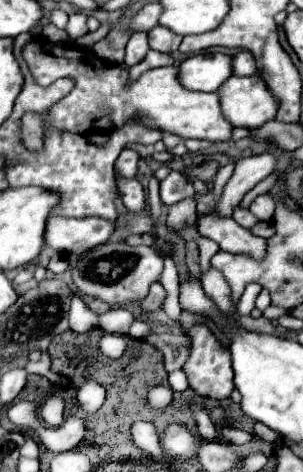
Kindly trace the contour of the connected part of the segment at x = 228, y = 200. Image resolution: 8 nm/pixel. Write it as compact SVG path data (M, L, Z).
M270 154L250 156L250 158L238 160L234 174L228 180L228 184L224 186L224 192L222 192L212 214L216 214L218 218L232 218L232 212L240 204L244 194L248 190L252 190L268 174L272 174L274 164L276 164L276 158Z

